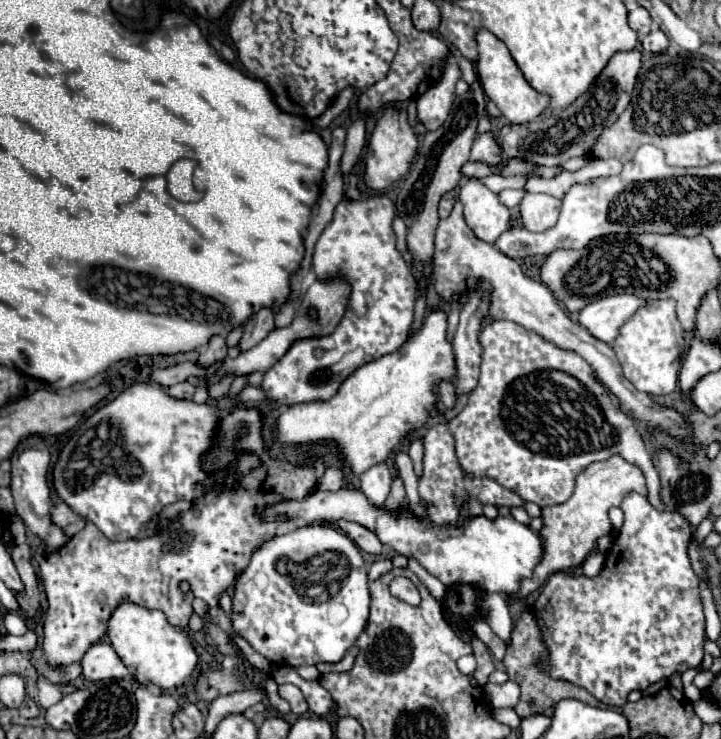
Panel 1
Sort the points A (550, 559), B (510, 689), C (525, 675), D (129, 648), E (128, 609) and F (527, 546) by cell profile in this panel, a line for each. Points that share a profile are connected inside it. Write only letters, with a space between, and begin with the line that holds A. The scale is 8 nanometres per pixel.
A
B
C
D E
F

